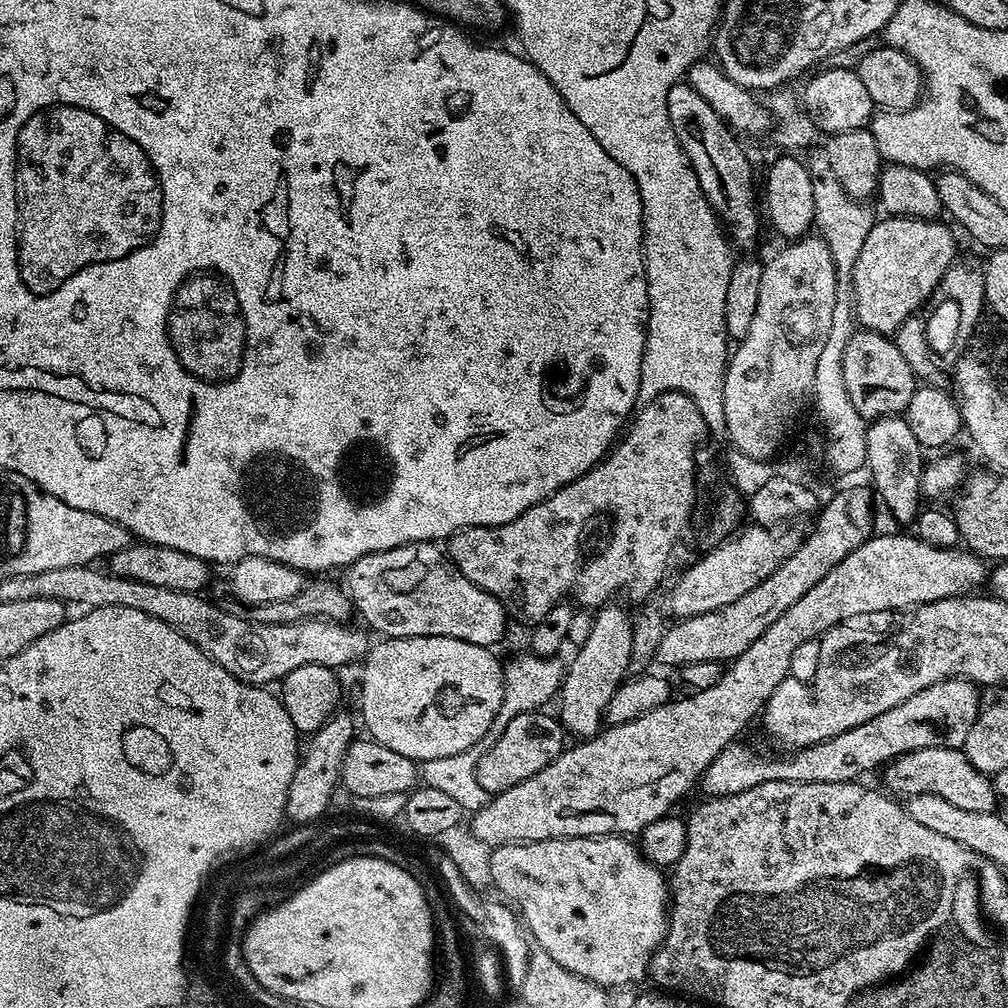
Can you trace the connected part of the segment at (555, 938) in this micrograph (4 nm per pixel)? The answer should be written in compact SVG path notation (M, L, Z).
M627 835L618 836L569 836L566 840L535 840L529 844L500 844L489 851L490 875L493 889L518 913L525 929L530 933L535 947L546 950L558 966L566 966L574 974L600 985L605 990L624 988L635 980L648 976L648 964L668 932L668 913L670 911L670 884L665 873L641 854L639 847L632 844Z

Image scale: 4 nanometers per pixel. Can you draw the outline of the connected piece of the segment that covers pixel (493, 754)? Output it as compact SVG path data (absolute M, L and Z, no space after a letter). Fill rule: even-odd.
M537 710L518 714L507 726L506 732L490 748L482 754L482 762L478 762L478 786L490 794L510 790L510 786L518 786L518 782L526 782L526 778L534 778L538 770L546 770L550 762L554 762L566 747L566 733L555 715L547 716L546 711Z

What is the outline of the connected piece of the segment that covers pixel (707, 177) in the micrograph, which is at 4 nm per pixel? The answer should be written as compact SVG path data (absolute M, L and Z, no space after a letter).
M683 83L672 84L666 94L666 114L670 118L674 138L678 138L678 146L682 146L686 158L692 164L698 186L702 186L702 194L706 194L731 243L737 249L752 248L760 236L760 220L762 224L761 213L760 216L756 213L758 184L752 181L754 166L745 162L744 156L740 156L740 148L732 144L733 130L715 112L709 97L703 91L700 93L698 89Z

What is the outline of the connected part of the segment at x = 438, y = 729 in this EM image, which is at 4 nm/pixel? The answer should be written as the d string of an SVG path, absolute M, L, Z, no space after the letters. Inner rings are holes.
M411 636L410 638L384 638L381 644L373 643L362 660L364 677L360 680L360 712L364 715L364 724L368 727L367 735L377 740L382 746L394 750L398 754L406 754L406 758L417 762L423 762L430 758L447 758L450 754L458 754L461 750L470 750L478 738L490 727L498 708L502 703L503 694L503 668L501 658L495 656L492 648L483 648L474 642L462 642L458 638L446 638L445 636Z

